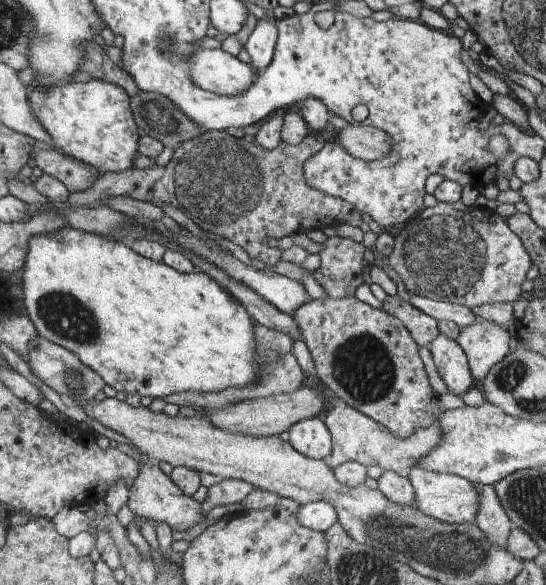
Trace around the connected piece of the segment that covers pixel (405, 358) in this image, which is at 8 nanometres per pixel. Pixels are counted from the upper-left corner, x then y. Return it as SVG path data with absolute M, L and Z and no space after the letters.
M355 296L310 299L292 313L292 318L314 359L316 375L327 385L331 396L368 415L400 438L409 437L415 429L427 427L439 419L437 415L442 409L439 409L437 397L419 359L419 347L400 318L383 309L373 308Z

